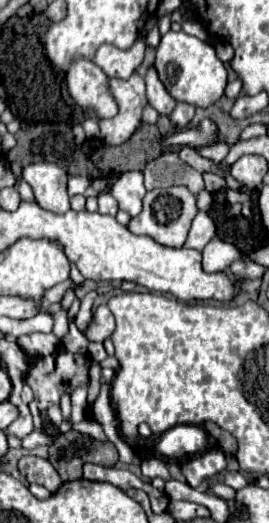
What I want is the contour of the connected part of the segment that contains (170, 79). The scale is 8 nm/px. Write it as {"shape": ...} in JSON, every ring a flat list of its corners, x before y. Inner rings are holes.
{"shape":[[170,30,168,34,162,36,158,50,156,50,156,62,154,62,160,80,164,82,166,90,170,96,178,102,188,102,196,108,208,108,210,104,218,102,224,94,226,82,228,82,228,72,222,60,216,56,214,46,208,42,186,34,184,30,174,32]]}

